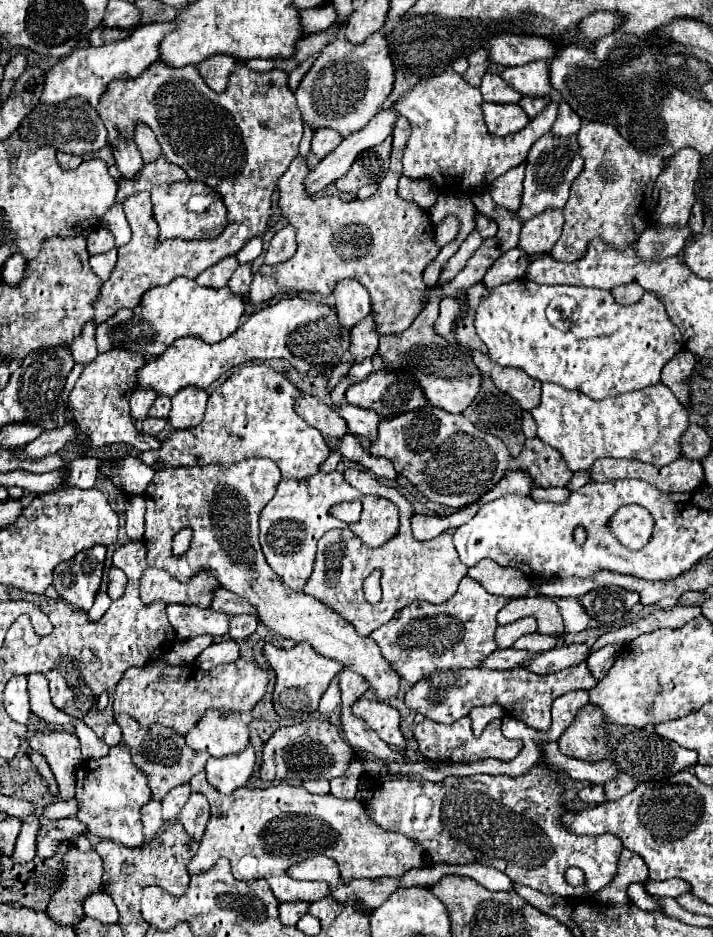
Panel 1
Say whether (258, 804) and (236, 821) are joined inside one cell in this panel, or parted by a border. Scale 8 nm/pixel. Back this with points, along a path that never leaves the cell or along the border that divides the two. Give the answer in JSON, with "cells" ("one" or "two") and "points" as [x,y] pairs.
{"cells":"one","points":[[245,811]]}

